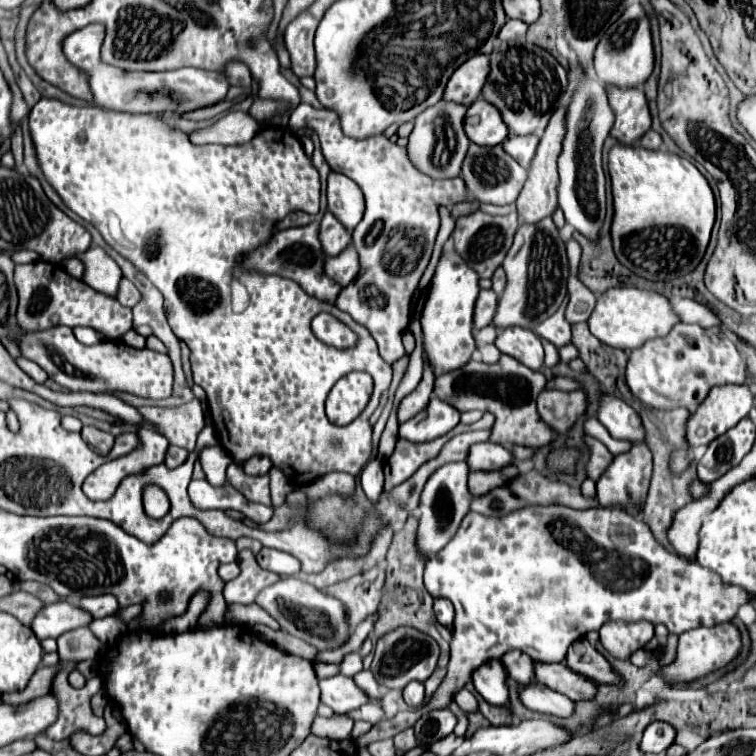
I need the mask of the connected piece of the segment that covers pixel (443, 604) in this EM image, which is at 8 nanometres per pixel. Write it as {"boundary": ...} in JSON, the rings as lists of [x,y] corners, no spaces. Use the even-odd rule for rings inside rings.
{"boundary":[[[435,599],[433,601],[433,609],[435,609],[437,623],[441,623],[443,627],[447,627],[447,625],[453,623],[455,611],[453,611],[453,605],[449,603],[449,599]]]}

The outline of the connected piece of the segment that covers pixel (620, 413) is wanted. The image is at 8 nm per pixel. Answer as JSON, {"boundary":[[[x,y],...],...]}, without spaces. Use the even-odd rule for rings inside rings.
{"boundary":[[[613,395],[601,397],[599,421],[607,427],[607,431],[615,439],[625,439],[633,445],[645,443],[645,429],[641,425],[637,411]]]}

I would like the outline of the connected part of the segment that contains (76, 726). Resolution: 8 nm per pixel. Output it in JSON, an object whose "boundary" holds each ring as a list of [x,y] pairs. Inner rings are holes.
{"boundary":[[[61,661],[63,671],[55,677],[53,691],[59,697],[59,719],[47,729],[53,741],[69,739],[77,731],[87,731],[91,735],[101,735],[105,731],[105,721],[91,711],[91,697],[101,689],[101,677],[93,677],[81,689],[73,689],[67,675],[73,671],[75,663]]]}

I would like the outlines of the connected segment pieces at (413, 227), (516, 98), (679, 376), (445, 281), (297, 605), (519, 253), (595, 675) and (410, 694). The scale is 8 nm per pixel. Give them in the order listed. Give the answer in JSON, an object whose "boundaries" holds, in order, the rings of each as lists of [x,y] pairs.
{"boundaries":[[[[299,103],[293,109],[293,115],[289,117],[291,127],[297,131],[301,127],[309,127],[315,129],[319,133],[321,139],[321,147],[323,147],[323,155],[327,159],[327,163],[331,165],[333,171],[341,171],[343,175],[347,175],[349,179],[353,179],[359,189],[365,195],[365,217],[361,219],[361,223],[353,229],[353,243],[355,249],[359,253],[359,275],[341,289],[341,295],[337,295],[335,305],[341,311],[347,311],[357,323],[365,325],[371,335],[375,337],[377,345],[379,345],[379,353],[387,363],[395,363],[397,359],[401,359],[405,355],[403,343],[401,343],[401,333],[407,329],[409,319],[411,319],[411,299],[417,291],[419,279],[423,275],[423,271],[429,265],[431,253],[433,253],[433,245],[435,245],[435,237],[439,231],[439,205],[449,205],[447,195],[451,195],[451,187],[459,187],[459,183],[463,183],[463,179],[445,179],[445,181],[437,181],[431,179],[427,175],[423,175],[421,171],[417,171],[409,157],[405,147],[399,147],[397,143],[389,141],[385,135],[375,135],[375,137],[367,137],[367,139],[353,139],[343,135],[337,115],[333,111],[327,109],[315,109],[307,103]]],[[[501,43],[489,55],[489,79],[481,89],[481,97],[495,105],[505,121],[505,125],[517,133],[539,133],[547,127],[553,111],[557,109],[557,101],[563,93],[567,93],[567,71],[557,63],[557,59],[537,45],[517,45],[517,43]]],[[[677,323],[667,337],[651,339],[629,355],[627,385],[631,393],[645,405],[655,409],[685,407],[695,411],[707,397],[709,389],[727,383],[745,383],[747,365],[735,343],[719,329],[703,329],[699,325]]],[[[447,247],[443,257],[439,259],[435,277],[429,287],[429,297],[425,301],[421,315],[423,351],[435,375],[459,369],[471,359],[471,353],[475,351],[471,327],[473,327],[473,307],[477,295],[479,295],[479,275],[471,267],[467,267],[467,263],[451,247]]],[[[283,577],[279,583],[267,587],[257,597],[257,605],[261,605],[281,625],[283,631],[299,637],[301,641],[317,647],[319,651],[339,649],[349,639],[349,623],[345,619],[345,605],[339,599],[333,599],[331,595],[295,577]]],[[[551,217],[543,219],[537,225],[521,225],[515,241],[503,261],[503,269],[507,273],[507,285],[497,303],[497,315],[493,317],[493,325],[497,329],[507,327],[525,327],[535,329],[547,317],[551,317],[563,297],[567,295],[567,277],[569,263],[565,245],[559,239],[559,231],[553,225]]],[[[585,637],[577,639],[573,647],[569,647],[565,661],[569,669],[573,669],[579,675],[585,675],[589,679],[595,679],[597,683],[621,683],[621,679],[615,675],[611,665],[605,661],[601,653],[595,651],[595,647],[589,645]]],[[[409,683],[405,689],[403,689],[403,697],[405,697],[405,703],[409,707],[421,707],[423,705],[423,699],[425,699],[425,687],[423,683]]]]}

